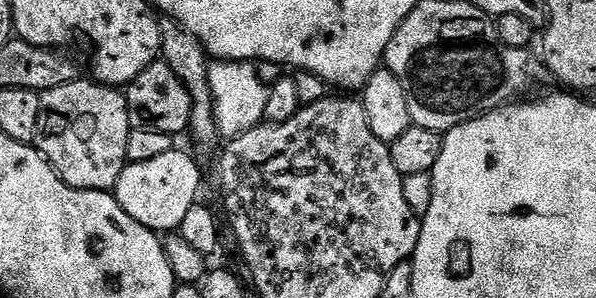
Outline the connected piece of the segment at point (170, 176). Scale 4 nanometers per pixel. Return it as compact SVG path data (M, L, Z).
M172 150L150 162L128 163L113 189L115 200L141 226L156 234L171 234L185 222L185 214L200 199L199 164L187 152Z

